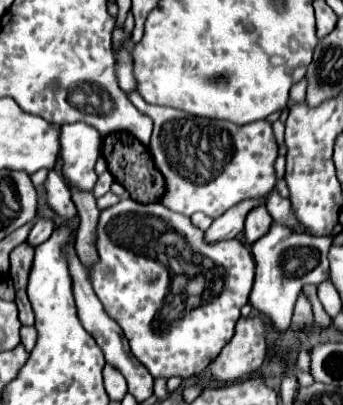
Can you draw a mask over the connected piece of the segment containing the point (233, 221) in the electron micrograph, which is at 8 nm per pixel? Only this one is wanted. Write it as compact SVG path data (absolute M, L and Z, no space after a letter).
M258 197L258 199L248 199L248 201L240 201L240 205L234 205L232 209L228 209L228 213L220 215L218 219L214 219L214 223L210 225L210 229L206 231L208 241L222 241L222 239L234 239L242 229L244 229L244 221L246 215L264 205L266 197Z

